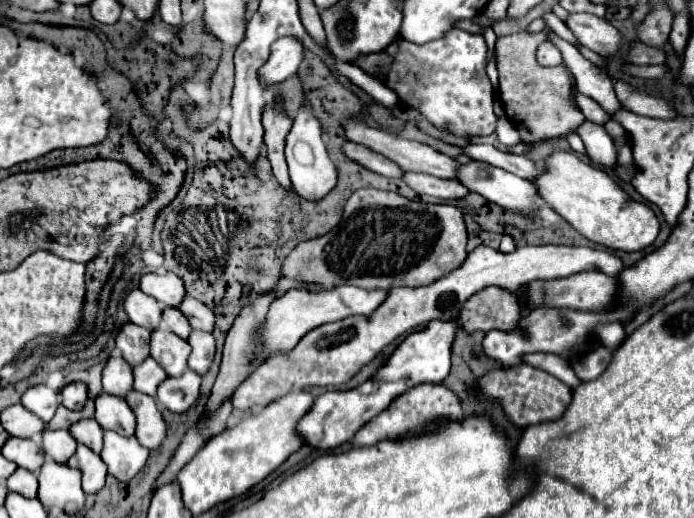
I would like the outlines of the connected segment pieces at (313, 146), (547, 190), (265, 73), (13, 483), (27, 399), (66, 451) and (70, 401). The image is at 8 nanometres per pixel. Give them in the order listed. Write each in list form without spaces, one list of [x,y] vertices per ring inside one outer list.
[[[304,107],[296,113],[294,125],[286,137],[286,161],[290,169],[290,181],[296,193],[308,201],[324,199],[324,195],[328,195],[328,191],[332,191],[332,187],[336,187],[338,183],[338,171],[336,171],[336,165],[328,157],[326,145],[322,141],[320,123],[316,117],[308,115]]]
[[[562,151],[554,153],[546,161],[546,167],[548,171],[536,179],[540,197],[586,239],[614,251],[642,251],[656,241],[660,223],[654,211],[644,203],[630,201],[628,195],[602,169]]]
[[[280,37],[270,49],[270,59],[260,69],[262,81],[266,85],[272,85],[272,83],[280,83],[288,79],[290,75],[294,75],[300,63],[304,61],[304,53],[306,53],[306,47],[304,43],[300,43],[300,39]]]
[[[16,469],[16,471],[12,473],[12,477],[8,477],[6,485],[8,485],[10,491],[20,493],[20,495],[24,495],[24,497],[36,497],[36,491],[38,491],[36,473],[26,471],[26,469]]]
[[[36,385],[36,387],[30,387],[22,395],[22,405],[28,411],[36,413],[44,423],[48,423],[54,417],[56,409],[60,405],[60,399],[58,399],[58,393],[54,389],[46,387],[46,385]]]
[[[46,429],[42,447],[44,447],[46,455],[50,455],[56,463],[66,463],[74,455],[78,445],[76,445],[76,439],[72,439],[70,431],[64,431],[64,429],[50,431],[50,429]]]
[[[70,383],[62,389],[62,405],[74,411],[84,409],[88,401],[88,387],[86,383]]]

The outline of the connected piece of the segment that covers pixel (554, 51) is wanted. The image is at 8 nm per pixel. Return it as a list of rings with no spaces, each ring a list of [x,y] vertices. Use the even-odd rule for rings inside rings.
[[[545,41],[538,47],[538,63],[542,67],[556,67],[562,63],[562,53],[558,51],[558,47],[549,41]]]

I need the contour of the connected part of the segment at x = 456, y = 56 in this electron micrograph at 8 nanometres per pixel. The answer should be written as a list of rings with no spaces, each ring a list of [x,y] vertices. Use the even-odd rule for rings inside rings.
[[[450,29],[444,33],[444,37],[434,39],[424,45],[416,45],[412,41],[406,41],[400,33],[396,39],[386,47],[386,51],[378,51],[376,55],[360,55],[356,59],[356,67],[366,71],[370,77],[378,79],[386,87],[390,87],[396,95],[398,101],[404,107],[410,107],[418,111],[426,121],[430,121],[436,129],[446,131],[454,137],[468,139],[472,135],[490,135],[496,131],[498,117],[494,113],[494,87],[486,75],[486,63],[488,63],[488,47],[482,35],[478,33],[466,33],[462,29]]]

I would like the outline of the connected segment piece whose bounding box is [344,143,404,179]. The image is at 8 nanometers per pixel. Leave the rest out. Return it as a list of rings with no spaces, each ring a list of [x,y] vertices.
[[[344,143],[344,153],[346,157],[350,157],[352,161],[358,161],[360,165],[368,167],[370,171],[376,171],[380,175],[386,177],[404,177],[404,171],[400,171],[400,167],[396,167],[396,163],[392,163],[390,159],[384,159],[384,155],[376,155],[372,151],[368,151],[368,147],[360,147],[358,143]]]

